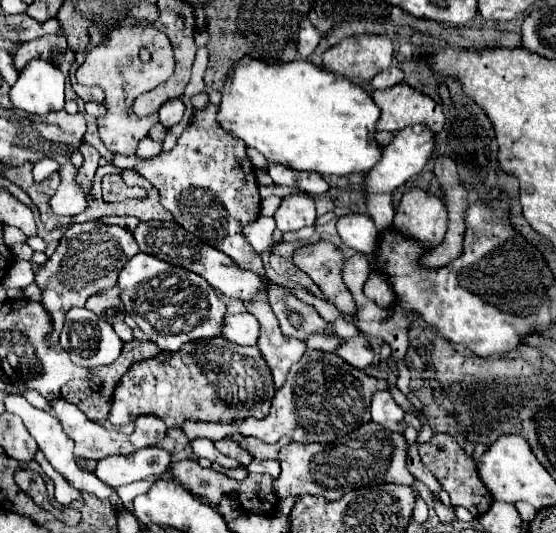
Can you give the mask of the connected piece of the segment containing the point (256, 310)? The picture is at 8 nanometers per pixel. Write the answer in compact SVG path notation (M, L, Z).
M260 292L260 296L254 296L244 306L260 322L260 340L256 346L258 346L260 354L264 356L264 360L270 368L274 386L278 388L278 386L282 386L290 366L304 356L306 346L302 340L288 338L280 332L278 320L276 320L276 316L268 304L268 298L264 298L264 292Z

